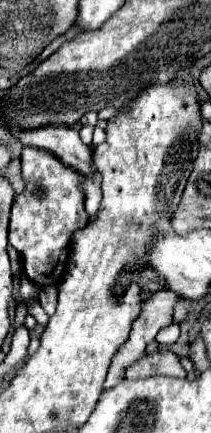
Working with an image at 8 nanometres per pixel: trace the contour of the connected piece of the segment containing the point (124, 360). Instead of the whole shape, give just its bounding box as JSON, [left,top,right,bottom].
[105,287,179,389]

